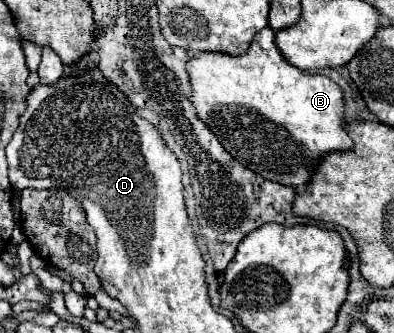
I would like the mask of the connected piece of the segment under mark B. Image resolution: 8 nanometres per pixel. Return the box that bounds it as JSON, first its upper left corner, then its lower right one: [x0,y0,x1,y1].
[186,27,352,189]

